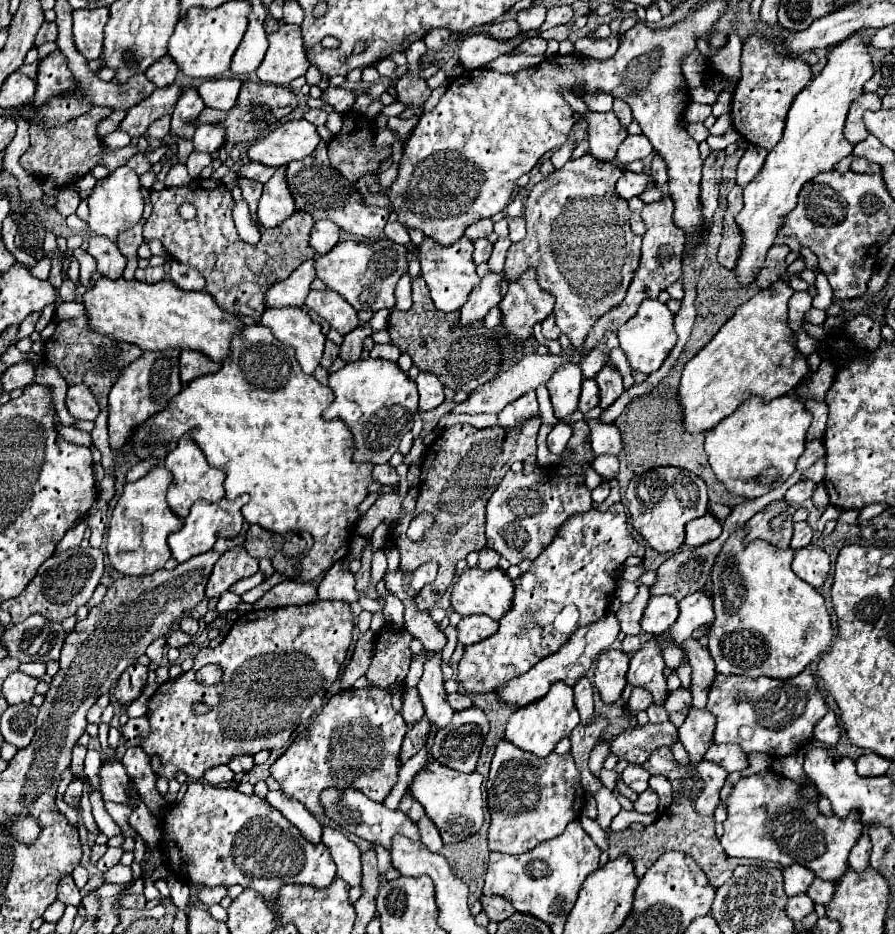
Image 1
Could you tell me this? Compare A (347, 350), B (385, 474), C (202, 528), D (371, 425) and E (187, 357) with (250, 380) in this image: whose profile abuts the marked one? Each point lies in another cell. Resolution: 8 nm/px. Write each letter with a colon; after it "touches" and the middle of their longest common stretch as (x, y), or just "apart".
A: apart
B: touches (372, 472)
C: touches (243, 505)
D: touches (347, 428)
E: touches (203, 375)

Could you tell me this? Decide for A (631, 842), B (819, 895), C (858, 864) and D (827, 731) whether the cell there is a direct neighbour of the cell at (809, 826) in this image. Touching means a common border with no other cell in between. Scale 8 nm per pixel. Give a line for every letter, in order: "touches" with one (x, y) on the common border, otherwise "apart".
A: touches (734, 856)
B: touches (825, 880)
C: touches (852, 848)
D: apart

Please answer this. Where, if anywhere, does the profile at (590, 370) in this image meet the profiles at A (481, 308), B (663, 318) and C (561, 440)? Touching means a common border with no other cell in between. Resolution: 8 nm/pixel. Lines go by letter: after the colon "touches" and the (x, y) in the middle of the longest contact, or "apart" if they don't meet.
A: apart
B: touches (618, 339)
C: apart

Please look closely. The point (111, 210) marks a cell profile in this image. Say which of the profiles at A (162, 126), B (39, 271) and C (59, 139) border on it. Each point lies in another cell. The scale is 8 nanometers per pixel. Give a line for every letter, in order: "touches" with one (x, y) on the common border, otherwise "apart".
A: apart
B: apart
C: touches (117, 167)

